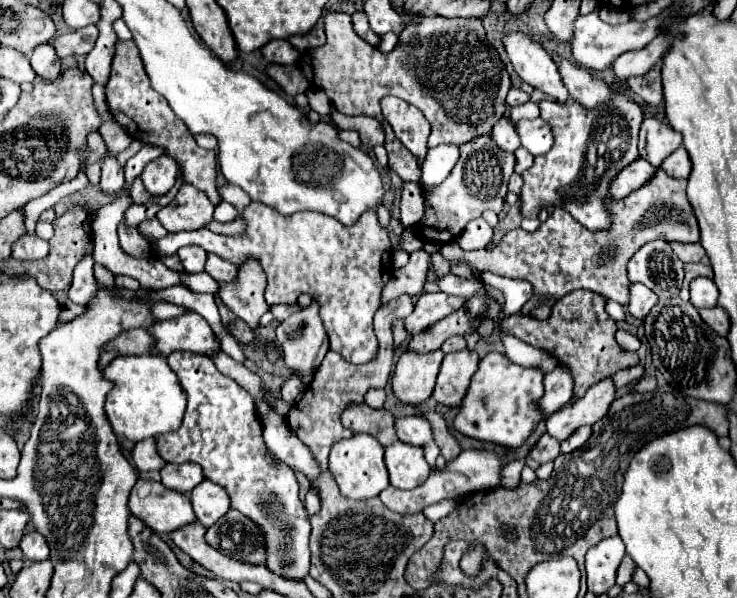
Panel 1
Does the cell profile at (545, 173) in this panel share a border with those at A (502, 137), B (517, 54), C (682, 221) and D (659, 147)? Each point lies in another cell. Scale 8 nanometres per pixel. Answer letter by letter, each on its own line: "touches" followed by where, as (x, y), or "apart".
A: apart
B: touches (557, 100)
C: touches (582, 223)
D: touches (638, 137)

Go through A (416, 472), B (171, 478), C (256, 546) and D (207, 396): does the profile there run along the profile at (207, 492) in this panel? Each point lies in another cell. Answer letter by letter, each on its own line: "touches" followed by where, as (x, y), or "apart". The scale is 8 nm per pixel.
A: apart
B: touches (196, 485)
C: touches (219, 518)
D: touches (223, 489)

